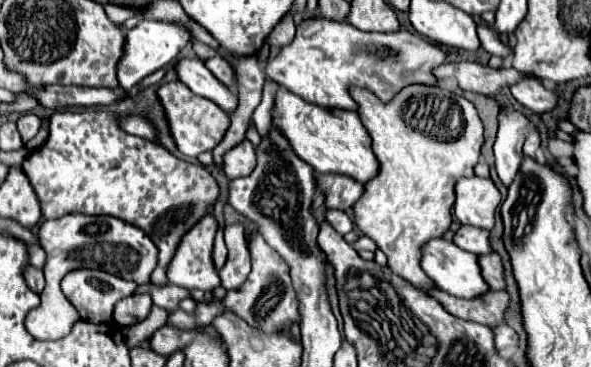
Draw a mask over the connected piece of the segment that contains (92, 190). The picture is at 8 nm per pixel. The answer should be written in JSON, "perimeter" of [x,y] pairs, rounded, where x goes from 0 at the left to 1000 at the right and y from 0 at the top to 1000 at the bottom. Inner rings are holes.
{"perimeter":[[[93,305],[86,316],[80,387],[69,403],[49,414],[49,425],[36,447],[36,463],[42,469],[63,529],[73,594],[103,594],[120,578],[181,583],[228,610],[242,632],[249,632],[269,681],[269,719],[255,747],[255,768],[279,774],[279,730],[289,714],[289,692],[296,687],[303,649],[350,583],[354,556],[364,556],[371,534],[371,501],[347,452],[327,452],[313,436],[296,431],[255,381],[212,365],[208,354],[201,354],[198,322],[201,316],[188,305]]]}

